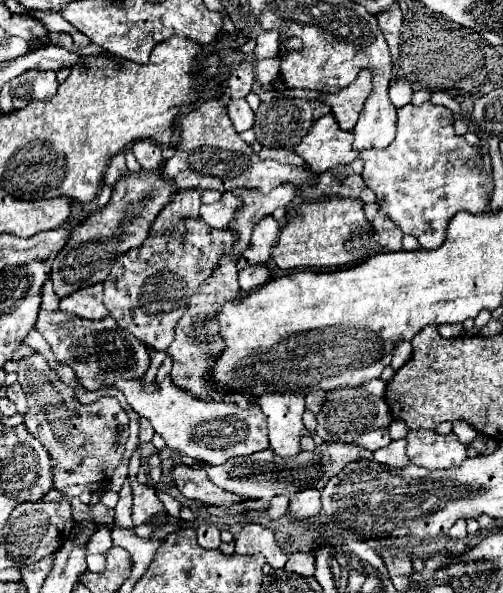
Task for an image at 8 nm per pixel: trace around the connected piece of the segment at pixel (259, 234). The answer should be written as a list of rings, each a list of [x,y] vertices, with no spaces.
[[[266,216],[264,220],[260,220],[254,226],[250,246],[242,254],[242,258],[238,262],[238,268],[242,270],[246,266],[254,266],[254,264],[262,266],[262,264],[266,264],[270,254],[272,254],[272,246],[276,242],[278,234],[280,234],[280,226],[278,226],[278,222],[272,216]]]

